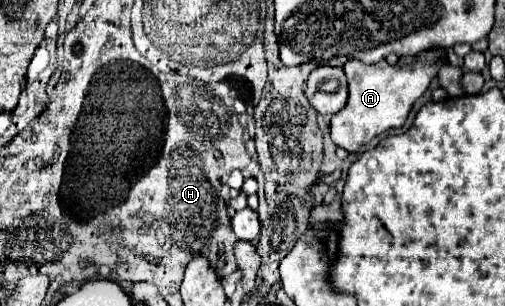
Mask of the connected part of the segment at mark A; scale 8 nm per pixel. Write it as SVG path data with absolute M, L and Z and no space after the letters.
M430 49L408 59L398 59L396 65L388 65L386 61L374 63L374 65L366 65L356 59L348 61L344 65L344 73L348 79L350 97L344 109L332 117L332 123L330 123L332 141L338 147L346 149L348 153L356 153L360 151L362 145L370 143L376 135L392 127L396 129L402 127L406 123L406 117L414 101L428 89L438 69L446 63L448 63L448 55L444 49Z

